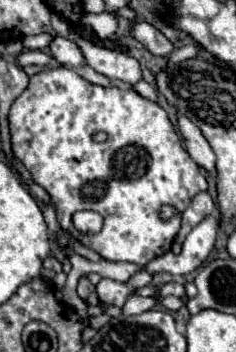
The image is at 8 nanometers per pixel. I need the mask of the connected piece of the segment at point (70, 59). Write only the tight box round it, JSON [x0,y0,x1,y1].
[48,35,84,69]

